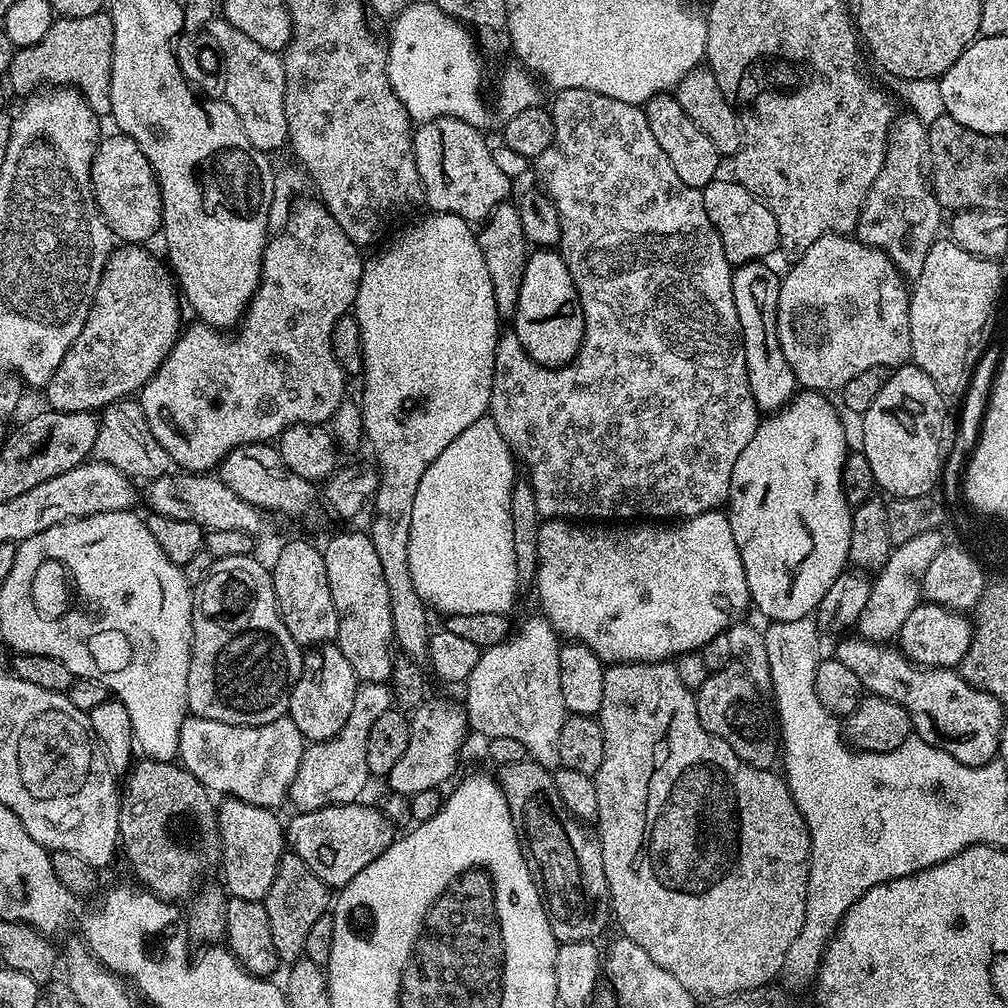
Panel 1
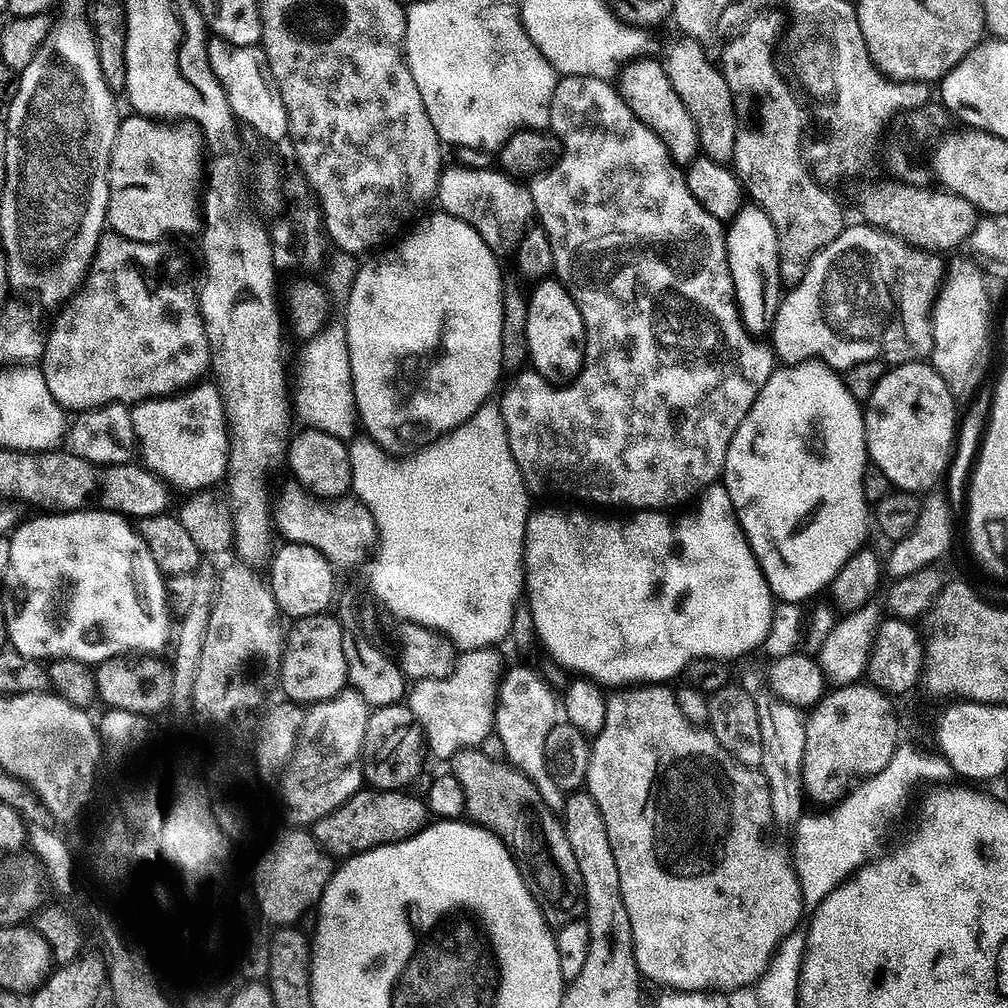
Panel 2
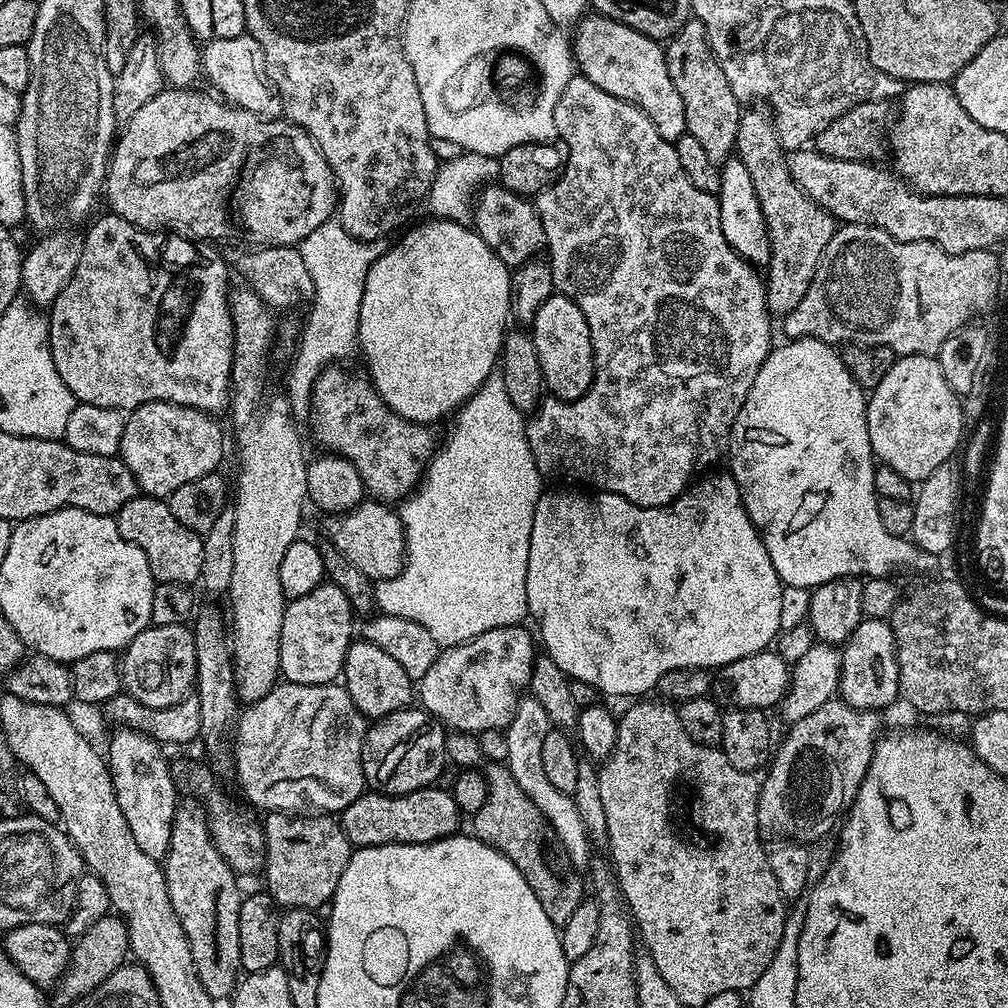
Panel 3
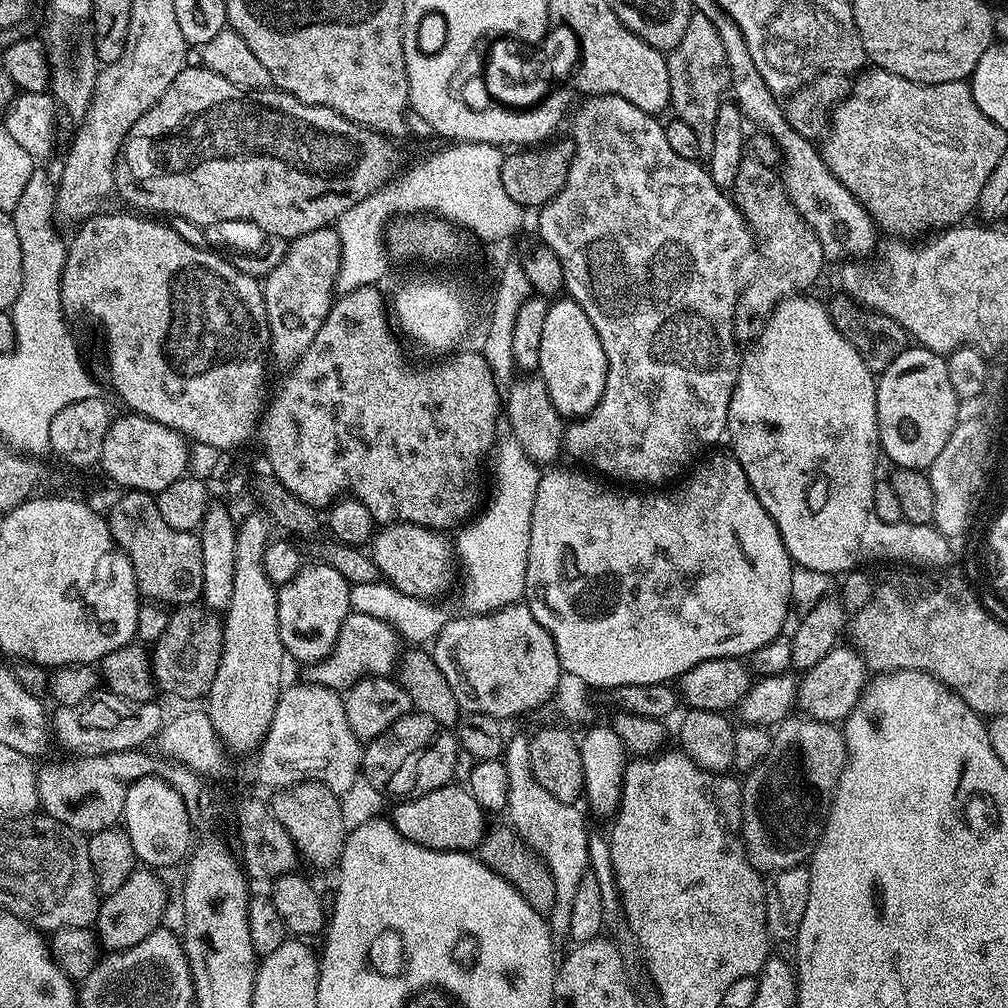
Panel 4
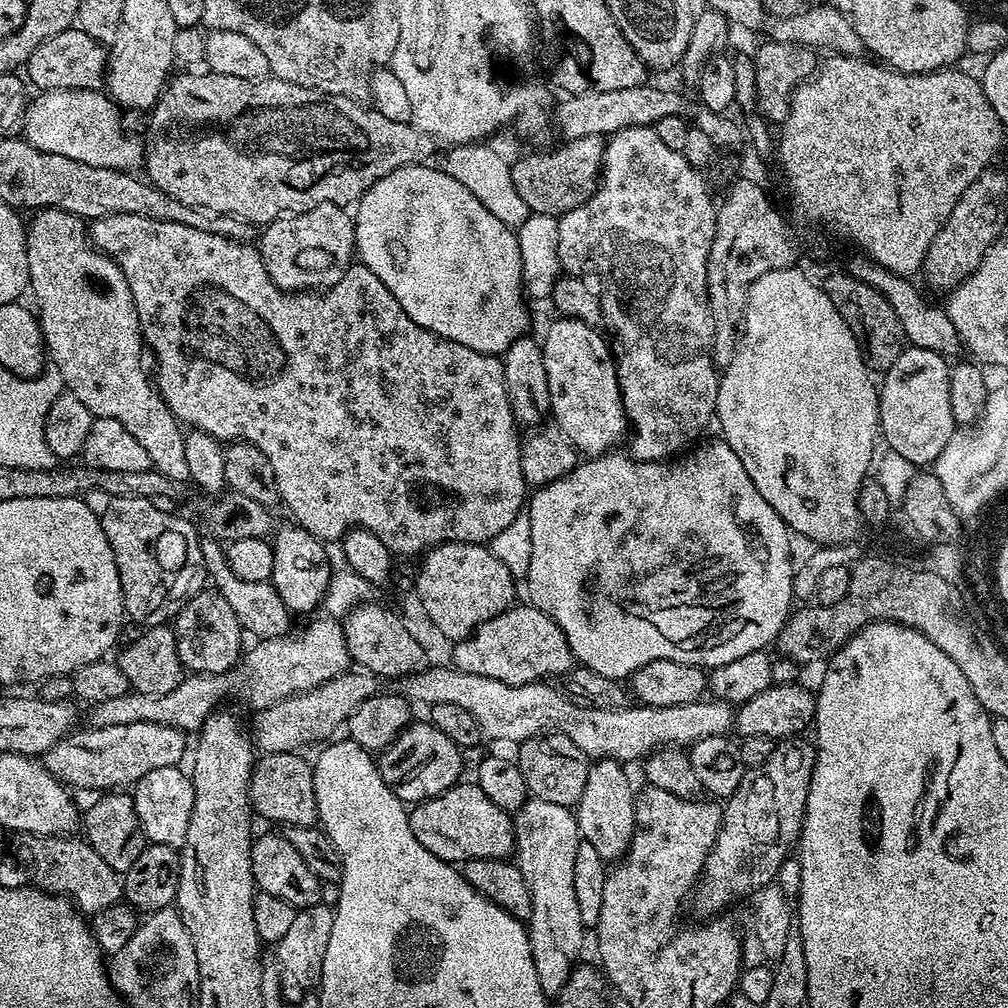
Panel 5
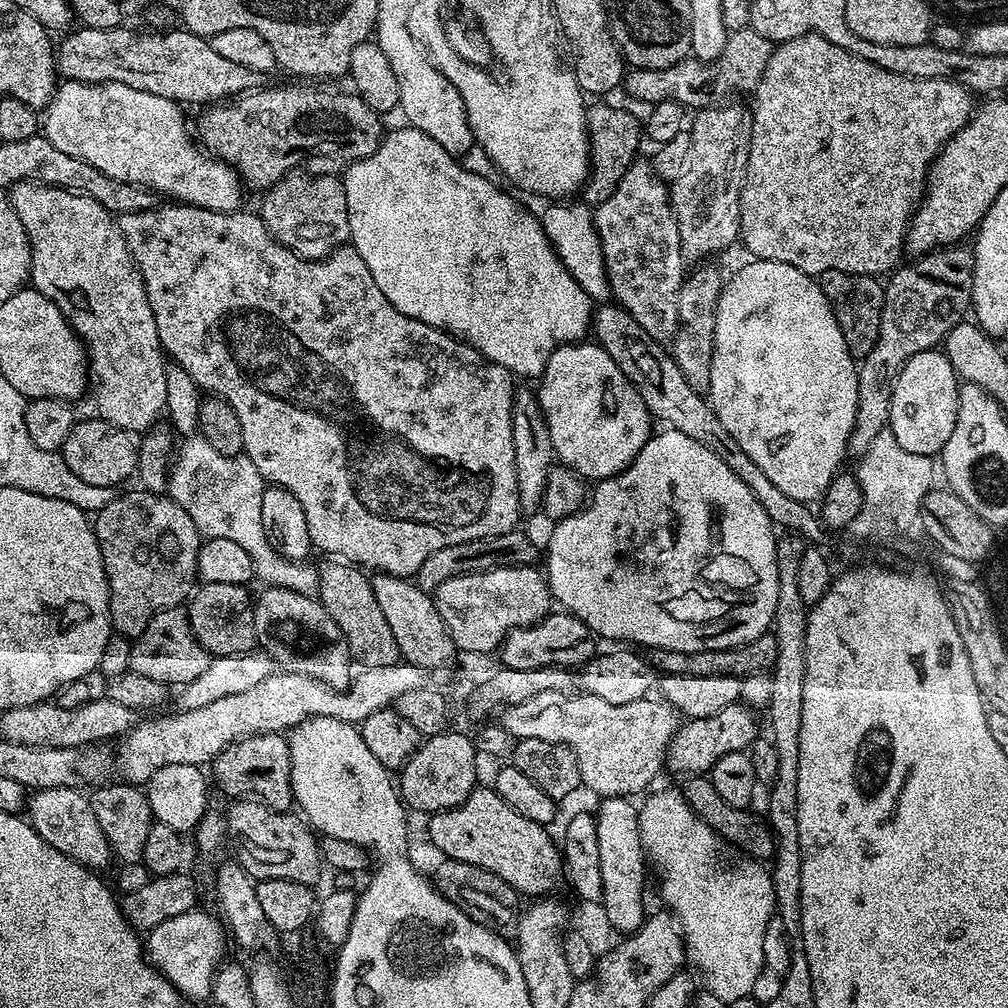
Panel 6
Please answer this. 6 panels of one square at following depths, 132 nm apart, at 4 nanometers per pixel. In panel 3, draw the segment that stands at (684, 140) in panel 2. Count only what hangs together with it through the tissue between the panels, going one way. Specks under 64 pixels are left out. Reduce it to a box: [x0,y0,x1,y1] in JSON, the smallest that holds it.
[574,14,688,142]

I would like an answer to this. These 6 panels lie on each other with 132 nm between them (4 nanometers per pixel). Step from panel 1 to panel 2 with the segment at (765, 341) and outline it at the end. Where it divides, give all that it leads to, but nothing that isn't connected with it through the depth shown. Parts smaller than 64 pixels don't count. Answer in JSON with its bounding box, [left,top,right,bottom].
[724,206,782,338]

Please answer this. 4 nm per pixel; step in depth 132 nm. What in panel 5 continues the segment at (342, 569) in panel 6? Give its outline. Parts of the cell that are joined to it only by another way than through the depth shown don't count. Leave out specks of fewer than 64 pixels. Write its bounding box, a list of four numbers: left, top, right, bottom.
[342,602,426,678]

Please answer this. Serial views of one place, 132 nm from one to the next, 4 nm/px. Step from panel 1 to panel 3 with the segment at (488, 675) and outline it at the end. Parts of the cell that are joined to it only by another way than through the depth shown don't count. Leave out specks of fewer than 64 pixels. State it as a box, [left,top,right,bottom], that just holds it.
[506,698,593,870]

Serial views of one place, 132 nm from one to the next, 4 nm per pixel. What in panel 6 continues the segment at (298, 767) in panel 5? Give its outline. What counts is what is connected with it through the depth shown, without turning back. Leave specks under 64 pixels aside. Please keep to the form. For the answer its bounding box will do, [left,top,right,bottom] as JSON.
[210,732,293,812]

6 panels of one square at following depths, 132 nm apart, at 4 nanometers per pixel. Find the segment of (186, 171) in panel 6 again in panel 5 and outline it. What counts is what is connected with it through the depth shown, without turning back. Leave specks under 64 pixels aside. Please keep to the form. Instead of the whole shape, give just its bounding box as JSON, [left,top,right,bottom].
[23,88,146,170]

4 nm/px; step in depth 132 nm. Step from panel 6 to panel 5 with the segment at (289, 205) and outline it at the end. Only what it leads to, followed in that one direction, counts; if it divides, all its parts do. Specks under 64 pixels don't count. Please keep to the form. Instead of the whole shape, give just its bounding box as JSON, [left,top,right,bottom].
[258,202,356,292]

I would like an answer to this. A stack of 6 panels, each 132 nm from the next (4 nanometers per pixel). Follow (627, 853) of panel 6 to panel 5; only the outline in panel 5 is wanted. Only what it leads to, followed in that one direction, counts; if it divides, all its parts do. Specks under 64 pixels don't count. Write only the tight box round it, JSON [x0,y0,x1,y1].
[576,759,637,862]

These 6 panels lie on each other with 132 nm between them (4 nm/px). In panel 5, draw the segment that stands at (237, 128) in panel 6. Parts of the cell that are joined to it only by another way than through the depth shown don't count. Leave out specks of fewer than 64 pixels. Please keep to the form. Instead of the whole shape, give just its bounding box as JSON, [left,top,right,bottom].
[143,70,438,226]

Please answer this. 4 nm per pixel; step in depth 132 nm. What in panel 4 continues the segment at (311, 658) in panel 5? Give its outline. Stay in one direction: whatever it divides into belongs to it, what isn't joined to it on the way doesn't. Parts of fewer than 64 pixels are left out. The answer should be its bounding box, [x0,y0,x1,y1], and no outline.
[307,611,402,690]

